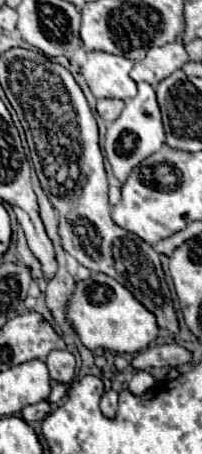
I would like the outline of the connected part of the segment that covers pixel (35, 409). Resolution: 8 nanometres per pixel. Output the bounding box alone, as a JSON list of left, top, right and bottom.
[23,401,51,423]

